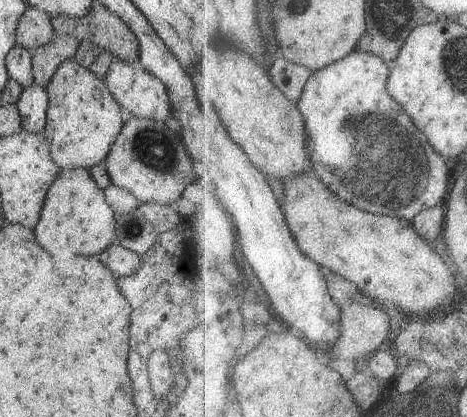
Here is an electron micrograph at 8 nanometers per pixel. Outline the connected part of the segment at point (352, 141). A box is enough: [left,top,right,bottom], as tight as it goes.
[298,48,451,221]

